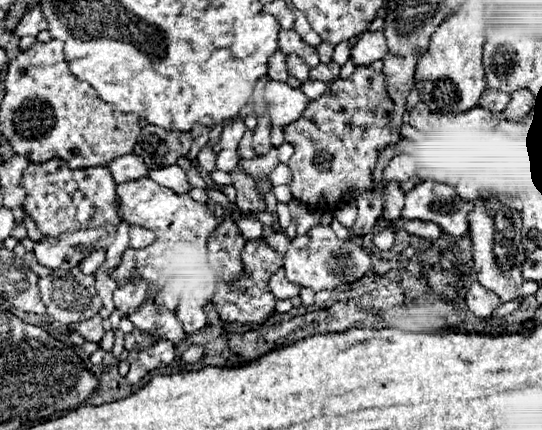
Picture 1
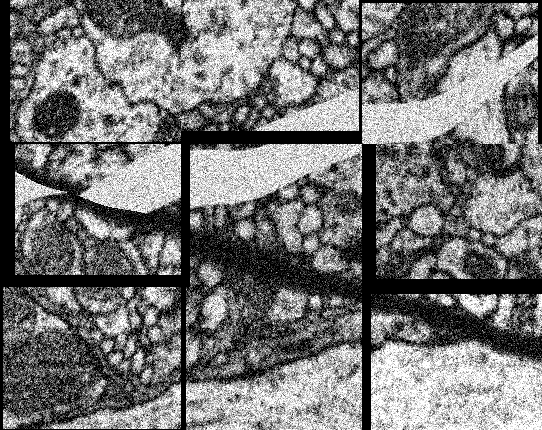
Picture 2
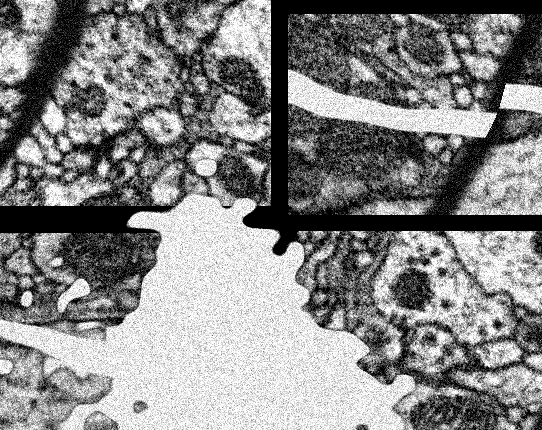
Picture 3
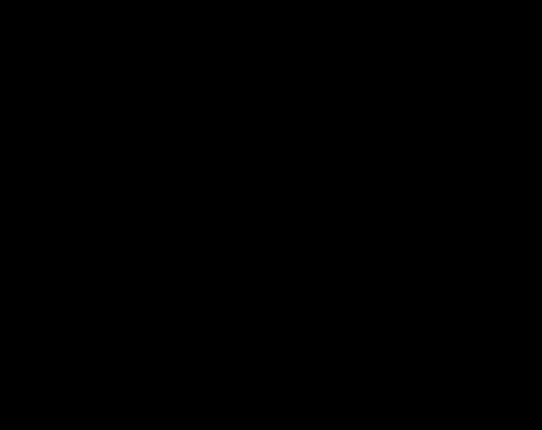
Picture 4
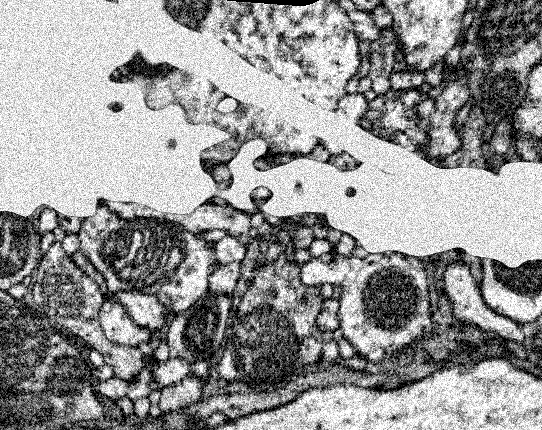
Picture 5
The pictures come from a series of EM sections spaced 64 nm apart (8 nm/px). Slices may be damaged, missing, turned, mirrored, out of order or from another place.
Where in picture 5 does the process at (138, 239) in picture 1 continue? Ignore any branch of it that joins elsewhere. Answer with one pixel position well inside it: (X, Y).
(229, 249)

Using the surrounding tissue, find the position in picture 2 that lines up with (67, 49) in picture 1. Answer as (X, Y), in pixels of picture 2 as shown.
(100, 43)

